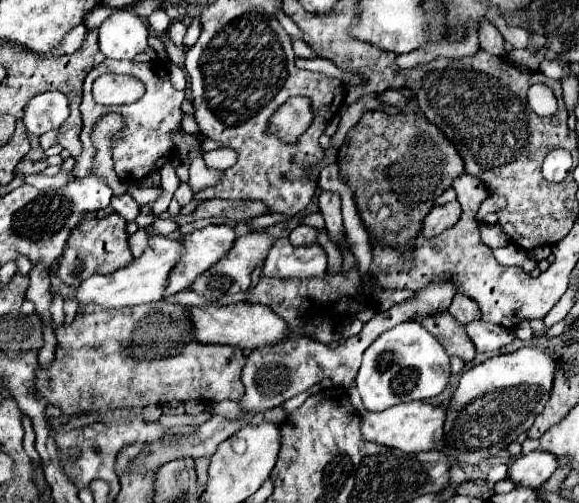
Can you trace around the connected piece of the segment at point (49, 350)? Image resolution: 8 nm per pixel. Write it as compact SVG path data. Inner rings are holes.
M43 325L43 339L45 339L45 345L39 351L39 365L47 367L55 357L55 343L57 343L51 325Z

